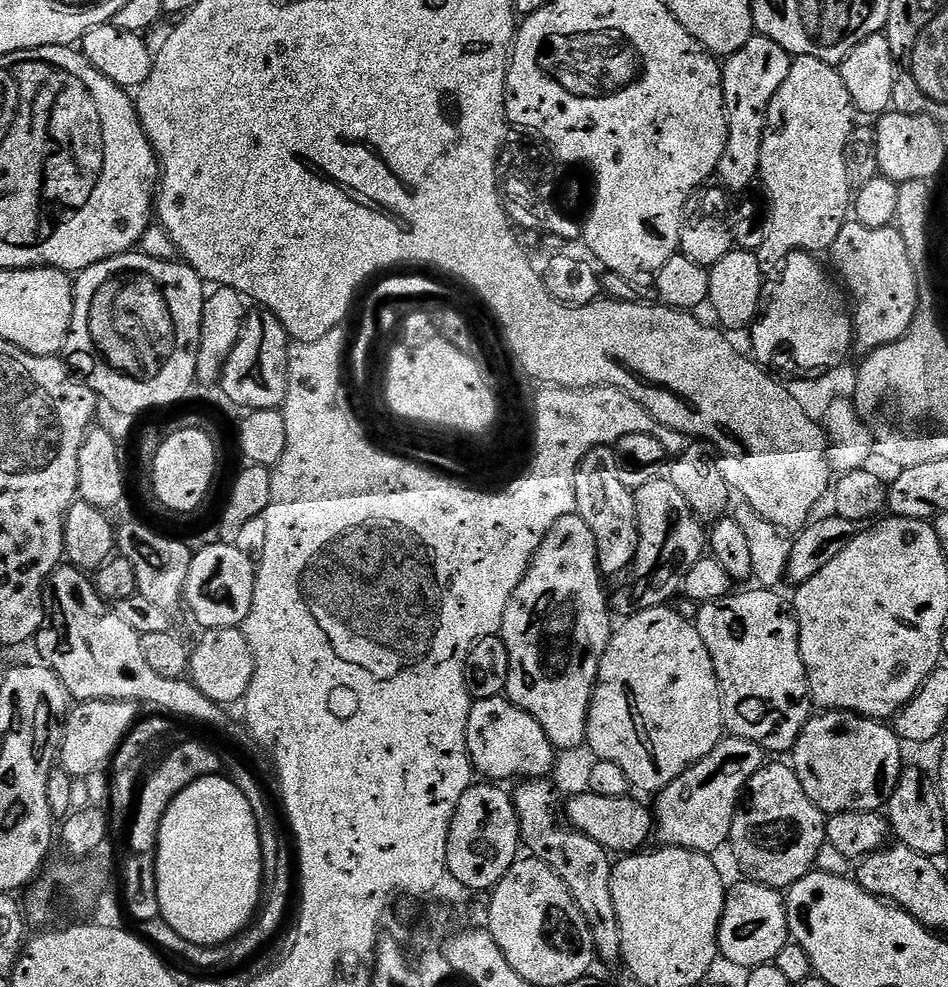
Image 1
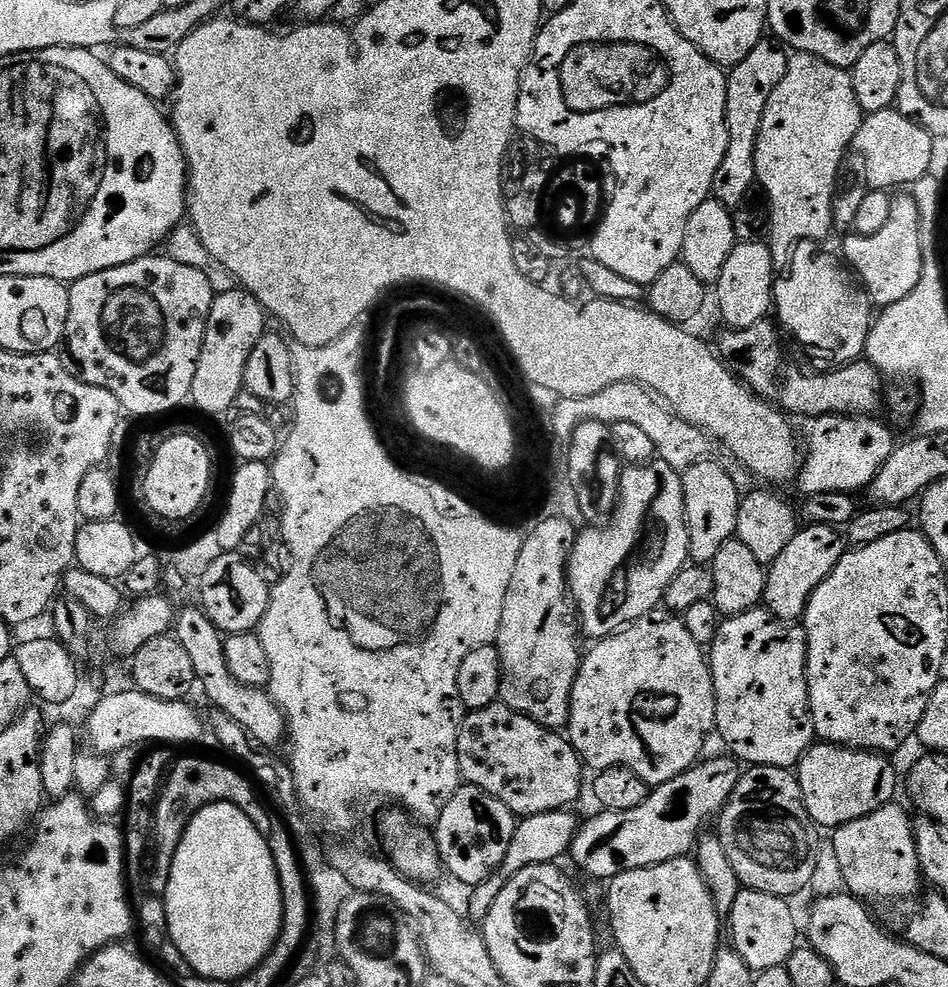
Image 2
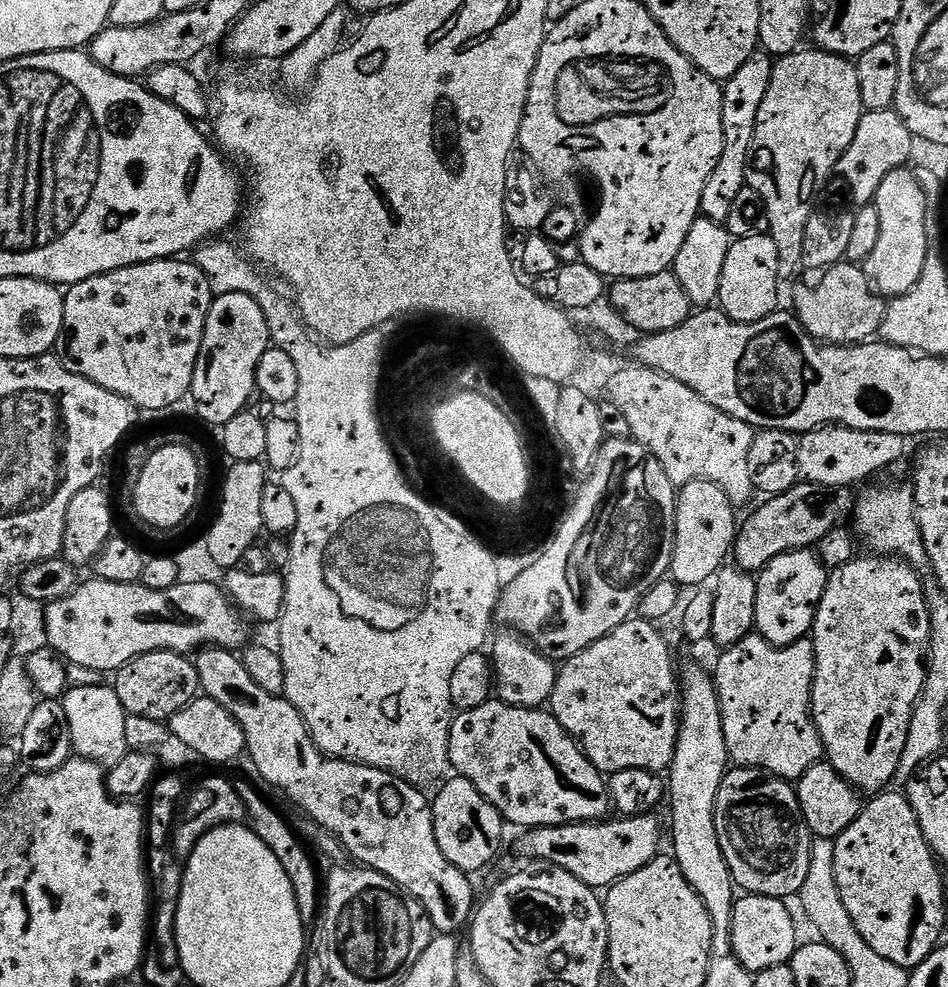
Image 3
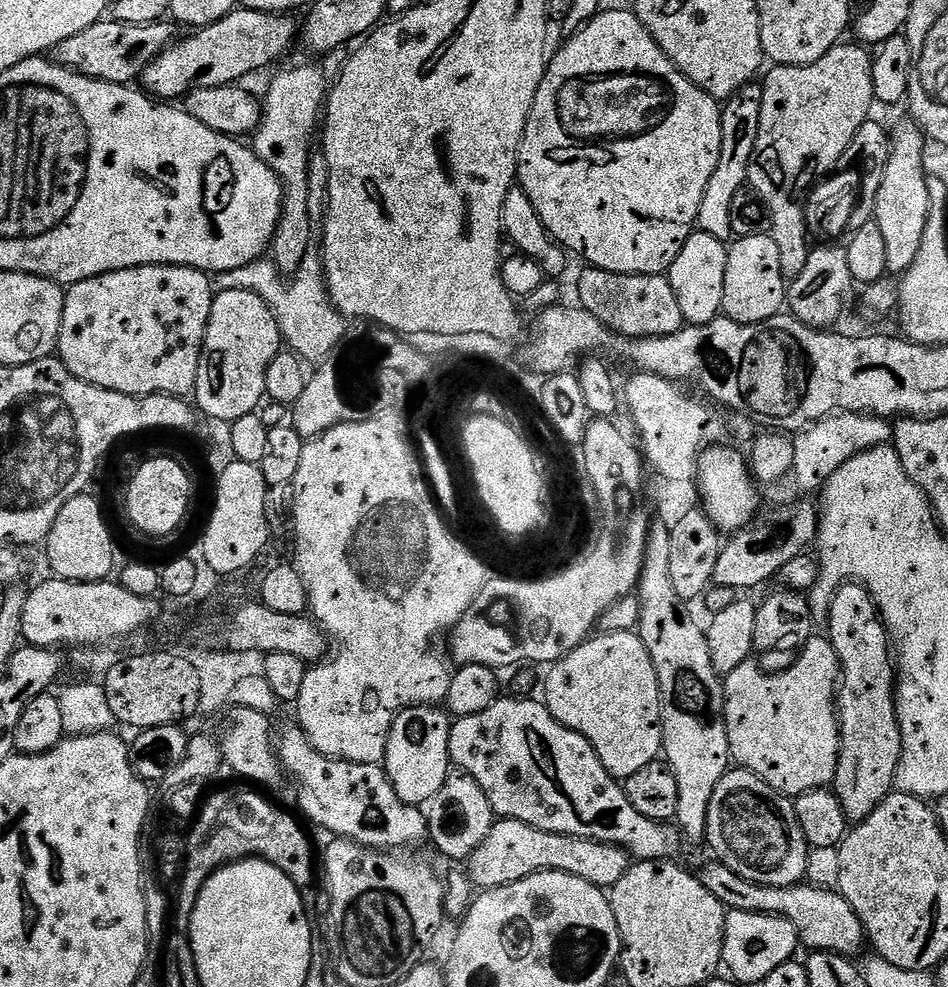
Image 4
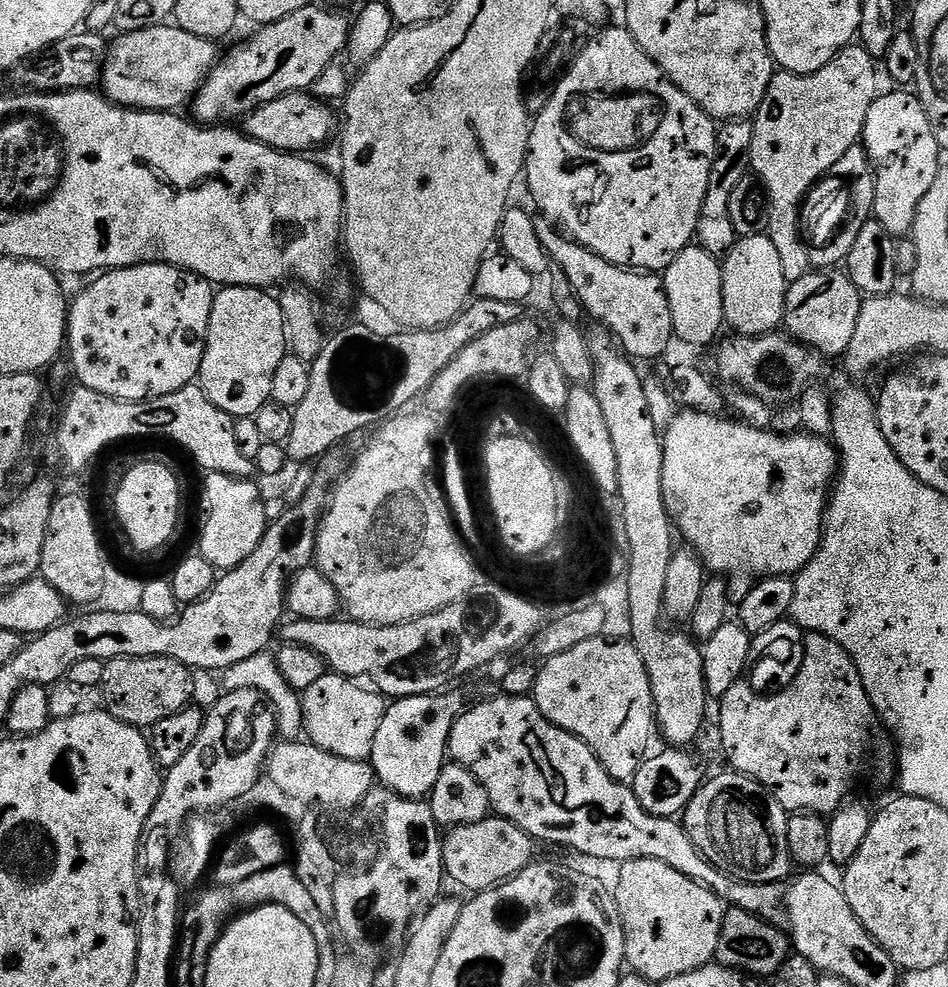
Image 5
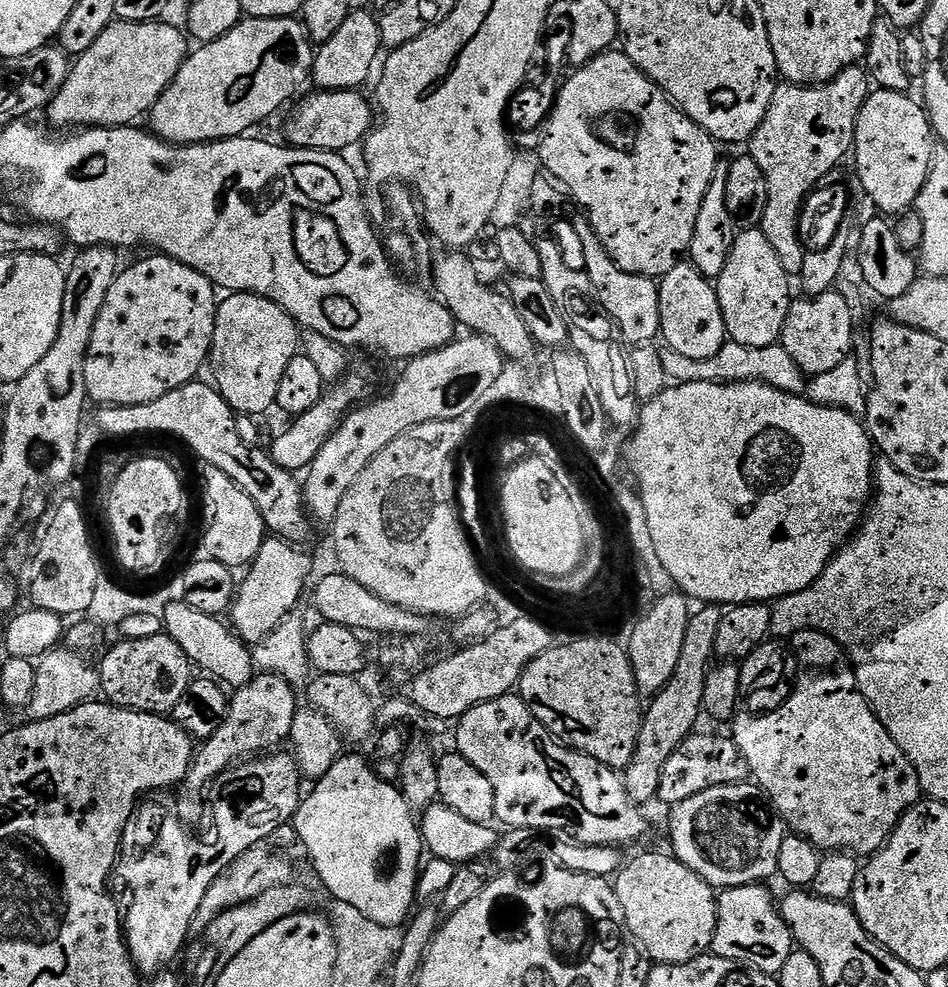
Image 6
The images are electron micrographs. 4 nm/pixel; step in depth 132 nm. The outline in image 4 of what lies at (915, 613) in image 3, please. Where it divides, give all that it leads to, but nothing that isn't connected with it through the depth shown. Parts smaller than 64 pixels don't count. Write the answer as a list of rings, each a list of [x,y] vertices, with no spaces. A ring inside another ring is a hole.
[[[843,584],[834,594],[826,621],[826,635],[834,646],[840,663],[840,683],[836,694],[836,715],[840,717],[840,753],[834,791],[849,825],[862,823],[896,787],[896,771],[902,758],[902,734],[896,713],[896,665],[888,632],[872,595],[861,584]]]

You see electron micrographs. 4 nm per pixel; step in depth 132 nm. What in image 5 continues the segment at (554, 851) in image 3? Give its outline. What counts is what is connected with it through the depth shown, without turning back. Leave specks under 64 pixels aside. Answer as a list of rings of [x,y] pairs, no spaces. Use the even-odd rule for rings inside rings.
[[[492,814],[482,822],[451,829],[443,837],[444,870],[449,881],[461,884],[468,894],[479,894],[496,888],[505,880],[511,880],[523,868],[537,859],[537,841],[526,834],[514,822]]]

